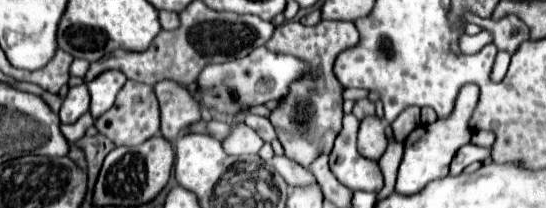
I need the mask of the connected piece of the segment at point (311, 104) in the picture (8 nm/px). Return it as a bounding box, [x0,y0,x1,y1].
[267,21,359,167]

